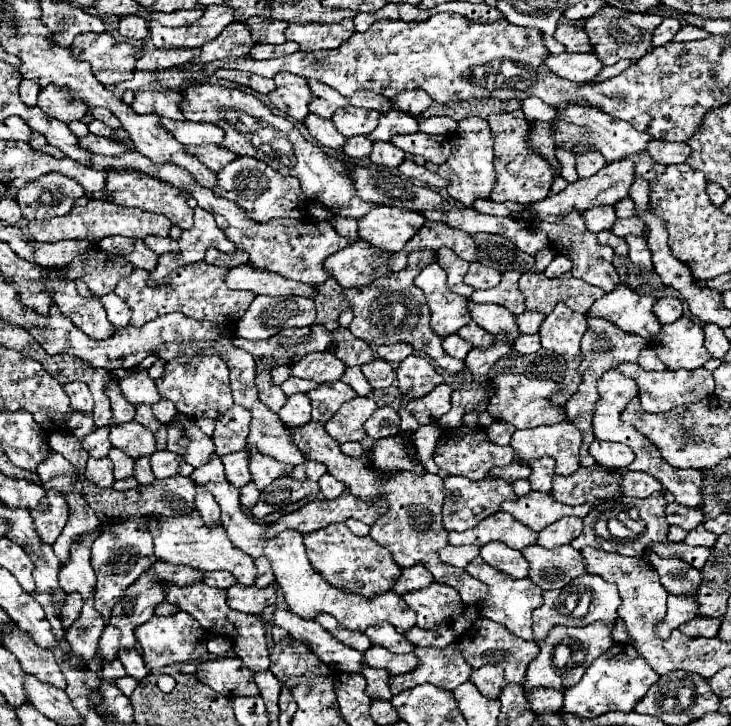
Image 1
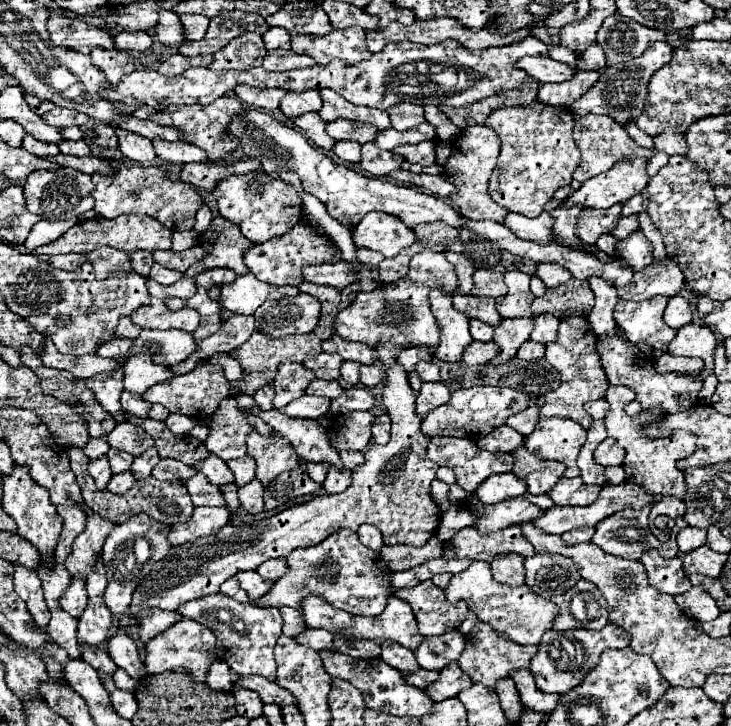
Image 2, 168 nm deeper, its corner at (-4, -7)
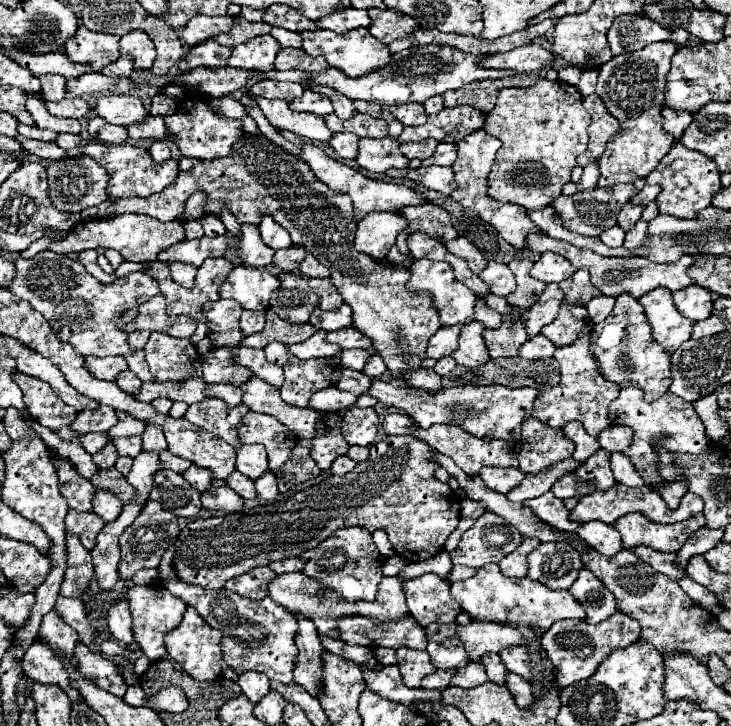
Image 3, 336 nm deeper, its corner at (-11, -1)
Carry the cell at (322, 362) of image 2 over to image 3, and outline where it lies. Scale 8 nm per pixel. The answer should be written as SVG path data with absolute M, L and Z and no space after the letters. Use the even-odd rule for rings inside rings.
M318 330L314 336L310 336L308 340L300 342L300 344L292 344L288 346L292 354L296 354L298 358L332 358L340 352L340 348L336 348L336 344L328 344L324 340L326 332Z

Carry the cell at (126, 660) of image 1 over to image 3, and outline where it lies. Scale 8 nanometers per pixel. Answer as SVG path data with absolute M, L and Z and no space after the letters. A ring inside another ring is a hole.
M120 600L118 604L110 606L108 610L108 628L116 642L120 644L132 644L134 632L132 632L132 616L128 610L128 602Z

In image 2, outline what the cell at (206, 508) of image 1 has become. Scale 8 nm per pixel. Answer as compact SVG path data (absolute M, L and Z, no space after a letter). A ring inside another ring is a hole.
M197 472L185 482L195 506L225 506L225 498L217 486L213 486L205 474Z

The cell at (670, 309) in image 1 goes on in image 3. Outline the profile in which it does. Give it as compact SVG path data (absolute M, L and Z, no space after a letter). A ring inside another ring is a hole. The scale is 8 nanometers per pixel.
M688 286L674 294L674 304L680 314L684 314L688 320L698 322L712 314L712 298L710 292L702 286Z

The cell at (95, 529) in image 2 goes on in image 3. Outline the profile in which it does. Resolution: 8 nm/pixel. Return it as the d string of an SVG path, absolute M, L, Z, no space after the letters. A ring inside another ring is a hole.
M96 490L94 494L94 512L108 524L112 520L116 520L120 516L120 510L122 510L122 504L120 500L116 500L116 496L112 496L110 492L104 492L104 490Z

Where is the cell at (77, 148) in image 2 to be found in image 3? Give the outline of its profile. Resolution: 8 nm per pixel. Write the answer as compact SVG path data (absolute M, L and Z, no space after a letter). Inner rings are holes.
M60 134L56 142L64 150L74 150L74 148L80 148L82 146L82 136L78 136L78 134Z

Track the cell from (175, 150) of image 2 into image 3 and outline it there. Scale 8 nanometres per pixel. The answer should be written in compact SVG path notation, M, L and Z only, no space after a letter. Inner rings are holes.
M148 116L148 120L144 120L144 124L134 124L132 128L128 128L130 138L134 140L142 140L142 138L152 138L152 140L166 140L172 142L172 134L168 132L162 116Z

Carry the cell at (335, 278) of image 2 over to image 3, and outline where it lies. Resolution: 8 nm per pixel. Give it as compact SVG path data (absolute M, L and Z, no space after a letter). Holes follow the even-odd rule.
M308 254L308 256L302 260L300 272L302 272L304 276L308 276L308 278L330 278L330 270L328 270L324 264L320 264L312 254Z

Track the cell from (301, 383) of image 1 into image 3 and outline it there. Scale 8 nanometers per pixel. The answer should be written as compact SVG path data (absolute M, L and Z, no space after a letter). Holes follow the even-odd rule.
M342 368L342 376L338 378L336 388L348 390L348 392L354 392L356 396L360 396L370 388L370 378L366 374L362 374L362 372L356 372L356 370L350 370L350 368Z

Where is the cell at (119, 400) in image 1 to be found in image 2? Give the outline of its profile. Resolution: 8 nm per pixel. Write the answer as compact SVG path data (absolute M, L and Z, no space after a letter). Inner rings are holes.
M113 370L113 374L95 374L93 378L87 378L85 384L93 390L95 400L103 410L107 410L117 422L125 422L119 404L119 396L123 392L123 370Z

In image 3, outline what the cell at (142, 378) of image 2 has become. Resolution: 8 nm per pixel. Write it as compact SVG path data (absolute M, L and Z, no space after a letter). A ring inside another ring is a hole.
M152 332L144 346L144 352L154 382L202 376L202 358L198 356L194 344L186 338L174 338L164 332Z

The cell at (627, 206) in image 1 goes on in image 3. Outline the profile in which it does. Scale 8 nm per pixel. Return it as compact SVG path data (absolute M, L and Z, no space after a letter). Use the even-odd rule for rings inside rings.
M642 186L642 190L630 200L632 204L642 204L642 206L646 206L648 202L652 202L652 200L656 200L656 196L660 194L660 188L658 186Z

